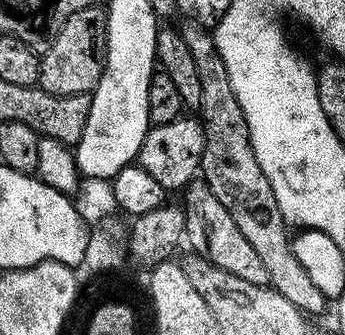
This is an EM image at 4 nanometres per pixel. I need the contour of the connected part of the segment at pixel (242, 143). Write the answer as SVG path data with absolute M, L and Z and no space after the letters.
M185 21L183 25L178 31L194 58L202 84L198 109L204 127L204 151L200 161L202 181L208 185L210 192L214 192L214 196L218 196L218 200L226 207L226 212L234 216L234 224L238 224L242 236L250 240L254 252L258 252L262 265L266 268L268 285L286 296L286 300L303 310L305 315L320 314L326 305L325 296L310 280L309 273L292 251L290 227L284 221L282 208L278 208L278 200L274 200L274 188L270 188L270 180L266 180L266 172L262 172L258 156L254 156L250 128L246 124L242 104L238 104L238 96L234 96L230 72L226 72L226 64L216 50L215 37L196 22Z

